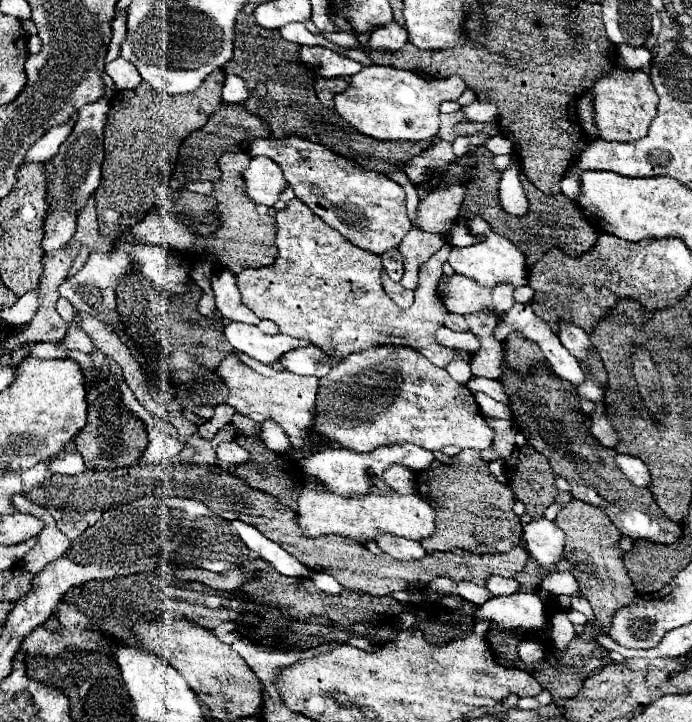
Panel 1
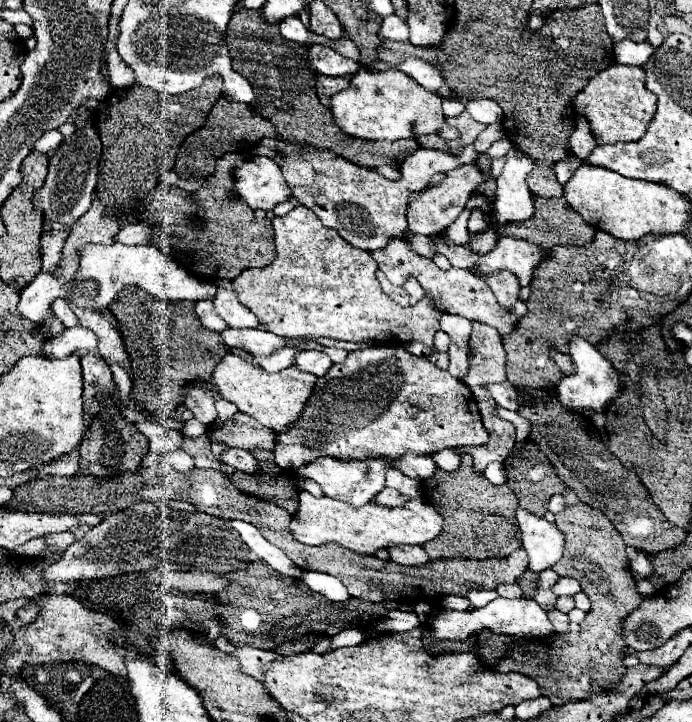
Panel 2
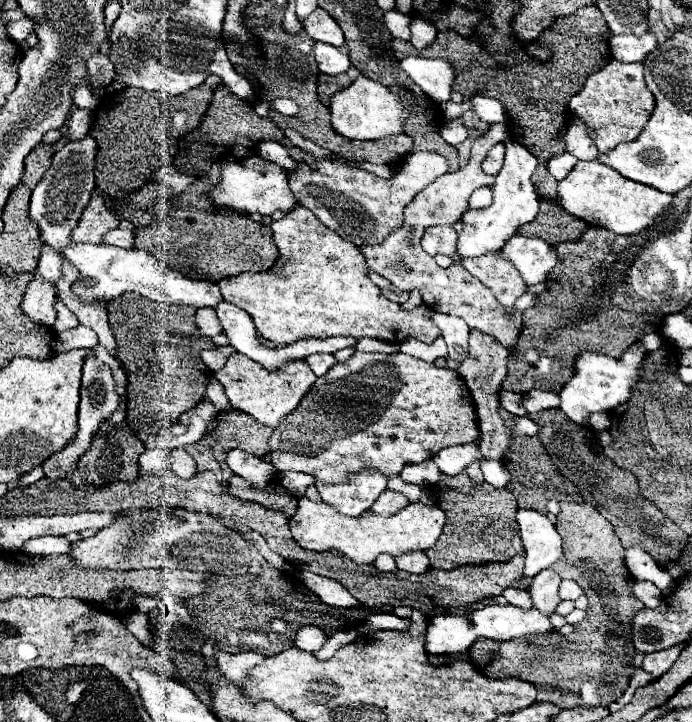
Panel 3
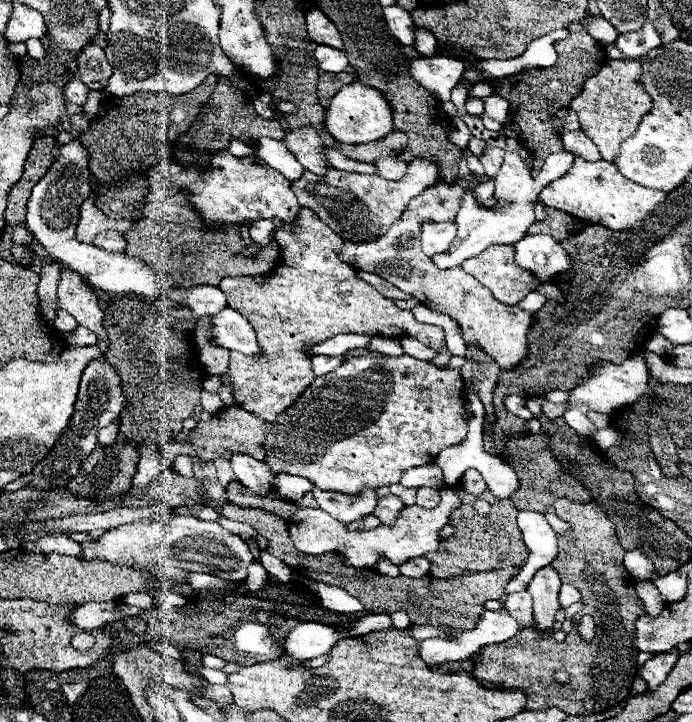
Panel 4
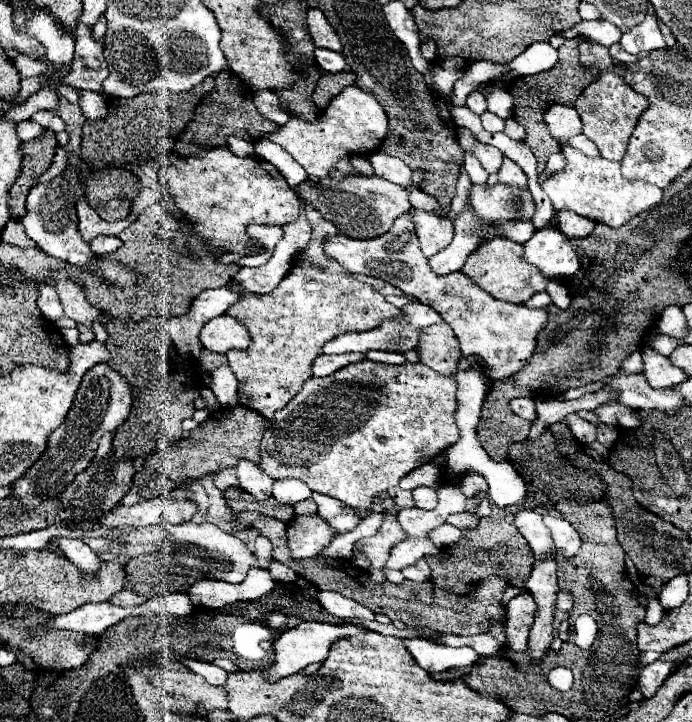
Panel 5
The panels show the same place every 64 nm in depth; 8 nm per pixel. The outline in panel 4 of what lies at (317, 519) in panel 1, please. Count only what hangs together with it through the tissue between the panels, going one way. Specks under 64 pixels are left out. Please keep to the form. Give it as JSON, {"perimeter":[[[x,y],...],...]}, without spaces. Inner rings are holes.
{"perimeter":[[[442,488],[440,490],[440,504],[432,510],[420,508],[420,506],[406,506],[396,524],[392,528],[388,526],[378,526],[374,530],[368,532],[360,532],[360,530],[348,530],[348,526],[338,524],[338,520],[332,520],[332,516],[328,516],[326,512],[320,512],[320,508],[304,508],[298,510],[292,520],[288,520],[288,532],[292,538],[292,544],[298,552],[302,554],[310,554],[310,556],[320,556],[324,552],[340,552],[348,558],[348,562],[356,568],[374,568],[378,554],[384,554],[392,564],[400,566],[412,558],[424,556],[428,552],[436,552],[438,550],[438,530],[448,522],[450,514],[460,508],[460,496],[454,488]]]}

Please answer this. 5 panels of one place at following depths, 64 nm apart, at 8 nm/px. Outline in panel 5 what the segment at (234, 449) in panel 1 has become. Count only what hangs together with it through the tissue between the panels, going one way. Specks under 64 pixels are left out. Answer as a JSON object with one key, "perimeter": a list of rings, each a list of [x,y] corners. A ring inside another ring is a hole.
{"perimeter":[[[240,460],[240,464],[236,466],[238,472],[238,480],[240,480],[240,488],[248,494],[252,494],[256,500],[268,500],[272,496],[272,484],[274,480],[270,476],[264,476],[264,472],[260,472],[258,464],[248,464],[248,460]]]}

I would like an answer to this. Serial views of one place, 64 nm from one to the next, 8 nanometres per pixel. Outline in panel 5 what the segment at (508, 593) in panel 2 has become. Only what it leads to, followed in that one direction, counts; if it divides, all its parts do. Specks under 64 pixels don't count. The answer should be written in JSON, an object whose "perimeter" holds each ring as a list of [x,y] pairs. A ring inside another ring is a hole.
{"perimeter":[[[528,592],[518,594],[506,604],[506,612],[508,612],[506,624],[532,624],[536,610],[538,606]]]}

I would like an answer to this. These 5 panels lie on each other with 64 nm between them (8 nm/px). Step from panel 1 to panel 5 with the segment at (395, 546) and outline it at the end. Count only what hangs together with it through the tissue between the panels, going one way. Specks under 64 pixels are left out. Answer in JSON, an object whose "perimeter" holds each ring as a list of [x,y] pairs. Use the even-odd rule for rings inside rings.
{"perimeter":[[[418,560],[416,564],[404,568],[404,578],[406,580],[414,580],[414,582],[426,582],[430,580],[430,566],[426,560]]]}

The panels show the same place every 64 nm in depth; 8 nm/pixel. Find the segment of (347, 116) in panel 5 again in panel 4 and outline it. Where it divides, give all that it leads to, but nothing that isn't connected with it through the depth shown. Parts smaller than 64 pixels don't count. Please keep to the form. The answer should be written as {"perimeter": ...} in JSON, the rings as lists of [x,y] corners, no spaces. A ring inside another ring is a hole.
{"perimeter":[[[352,82],[344,86],[330,102],[326,118],[324,118],[326,132],[340,144],[366,144],[384,138],[390,134],[392,128],[392,110],[388,108],[386,98],[382,92],[370,86],[362,86],[360,82]],[[288,128],[282,142],[308,172],[314,172],[316,176],[326,174],[326,168],[330,166],[324,158],[328,146],[324,146],[320,134],[306,134],[306,128]]]}

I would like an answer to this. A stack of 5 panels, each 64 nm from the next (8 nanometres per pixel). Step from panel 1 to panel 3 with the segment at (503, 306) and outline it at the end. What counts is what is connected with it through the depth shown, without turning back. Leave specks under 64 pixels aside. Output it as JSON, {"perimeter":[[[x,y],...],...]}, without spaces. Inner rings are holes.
{"perimeter":[[[502,250],[488,252],[480,258],[468,258],[462,262],[462,266],[482,284],[486,284],[496,300],[504,306],[514,306],[514,302],[528,288],[520,272],[510,264],[510,260],[502,256]]]}

